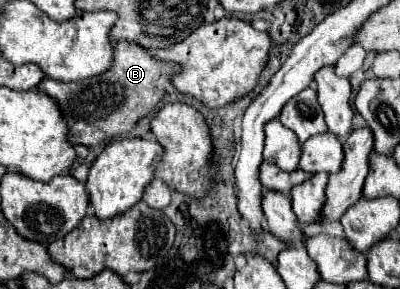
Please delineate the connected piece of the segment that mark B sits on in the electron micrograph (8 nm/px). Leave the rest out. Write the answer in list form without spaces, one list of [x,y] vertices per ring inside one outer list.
[[[118,41],[114,45],[114,59],[114,67],[104,75],[84,79],[80,83],[62,83],[46,77],[38,87],[60,103],[64,119],[72,127],[74,145],[82,143],[88,147],[96,147],[102,143],[110,143],[118,135],[130,133],[136,123],[150,111],[154,111],[156,103],[164,99],[166,85],[172,81],[172,75],[182,71],[178,63],[160,61],[144,47],[128,41]]]

